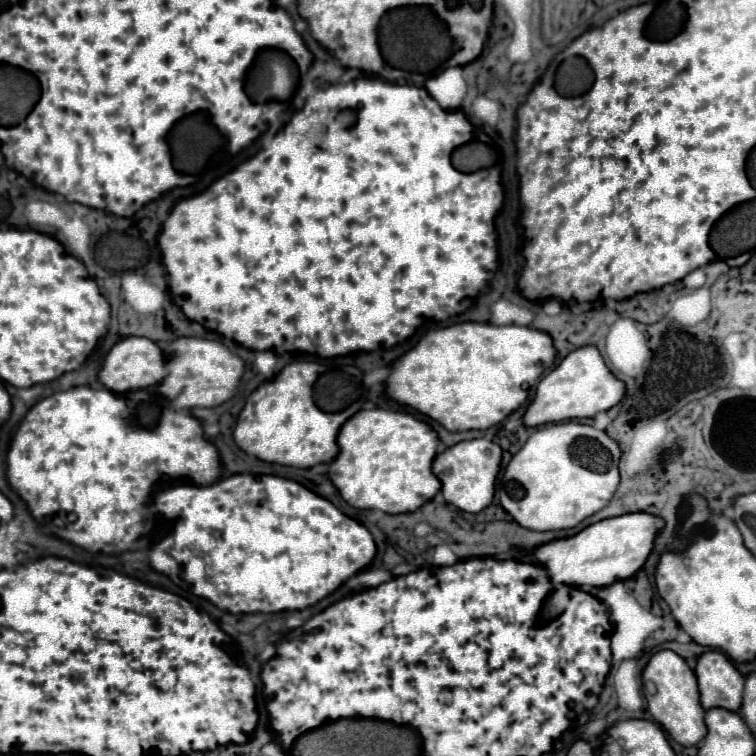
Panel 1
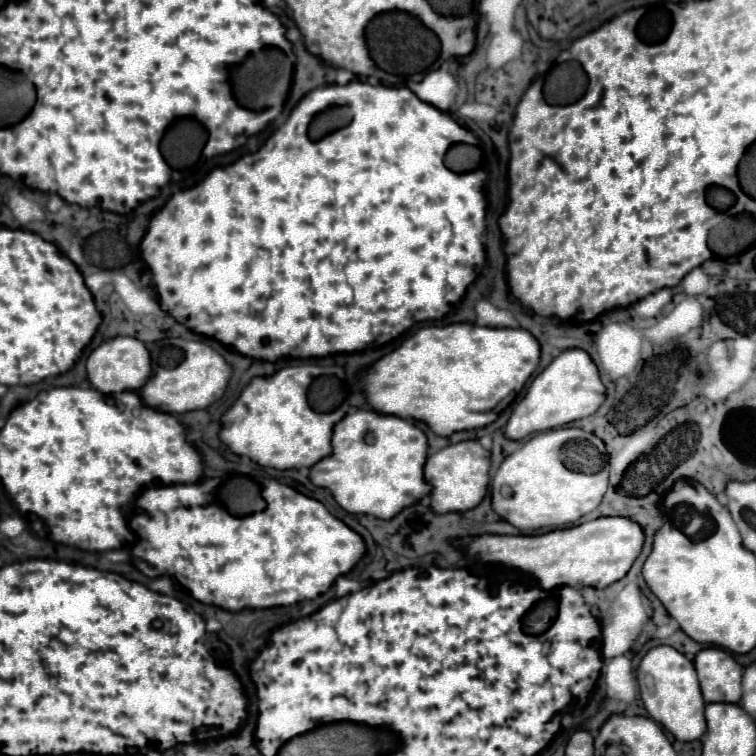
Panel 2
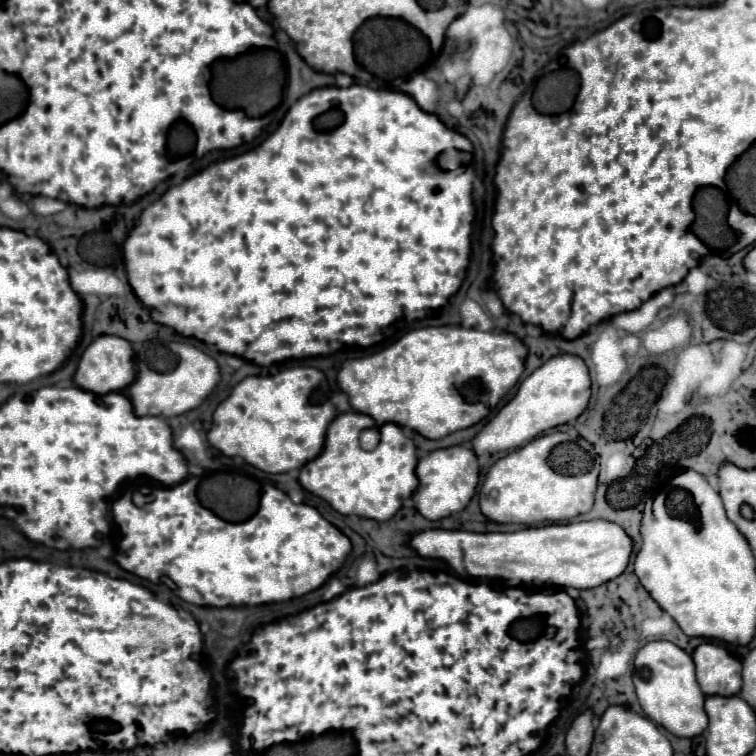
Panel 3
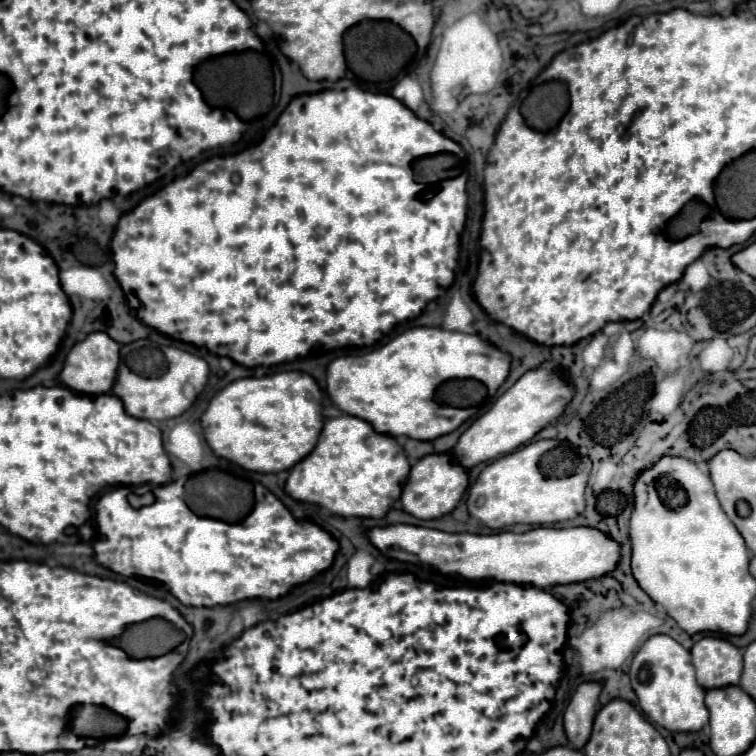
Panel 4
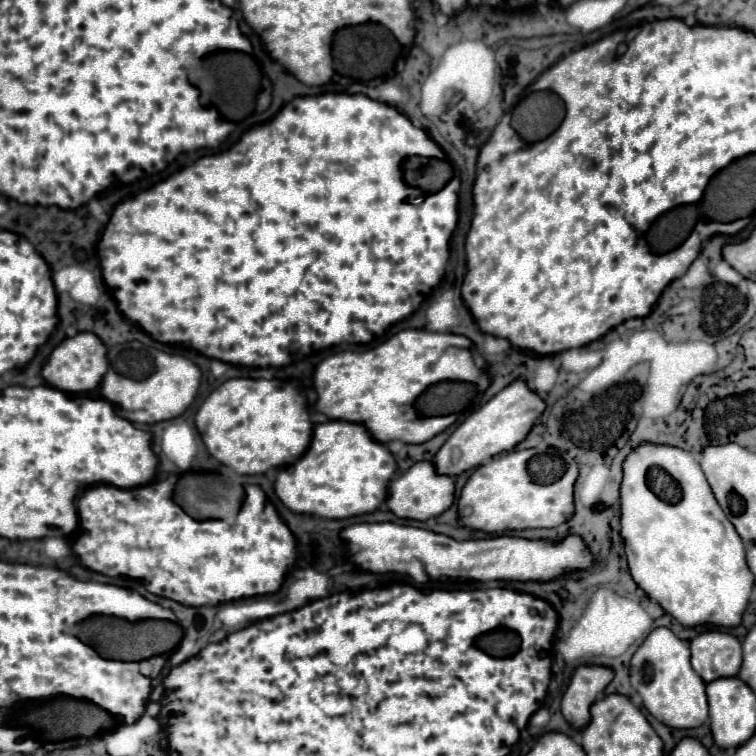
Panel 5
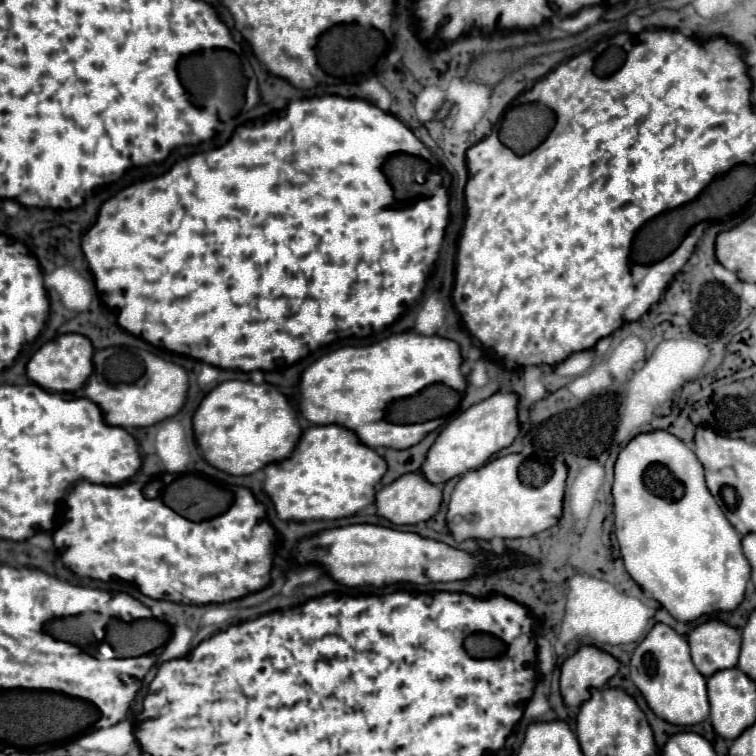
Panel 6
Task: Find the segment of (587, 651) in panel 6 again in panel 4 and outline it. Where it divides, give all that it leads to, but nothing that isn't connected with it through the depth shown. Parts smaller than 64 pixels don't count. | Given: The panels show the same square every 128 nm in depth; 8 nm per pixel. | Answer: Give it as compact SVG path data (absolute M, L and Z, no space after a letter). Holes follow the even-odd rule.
M584 682L576 694L572 696L566 712L564 712L564 728L572 748L582 750L590 738L592 722L596 716L600 684L598 682Z

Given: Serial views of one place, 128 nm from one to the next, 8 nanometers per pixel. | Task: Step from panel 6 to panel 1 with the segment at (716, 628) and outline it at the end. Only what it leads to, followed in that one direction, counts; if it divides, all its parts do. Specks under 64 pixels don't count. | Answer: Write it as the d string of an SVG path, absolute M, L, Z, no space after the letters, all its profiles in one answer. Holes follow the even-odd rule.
M712 650L702 654L698 658L698 664L690 670L696 676L696 688L700 690L700 704L704 710L740 710L744 678L722 652Z

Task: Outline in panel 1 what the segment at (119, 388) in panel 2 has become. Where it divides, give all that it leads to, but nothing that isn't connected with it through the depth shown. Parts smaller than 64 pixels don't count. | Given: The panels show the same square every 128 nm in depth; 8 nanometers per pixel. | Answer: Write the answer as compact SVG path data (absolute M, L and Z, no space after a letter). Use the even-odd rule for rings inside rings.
M136 336L124 338L118 344L114 344L114 348L106 354L100 370L100 382L116 394L158 386L164 380L164 376L166 376L166 362L160 346L150 338L136 338Z

